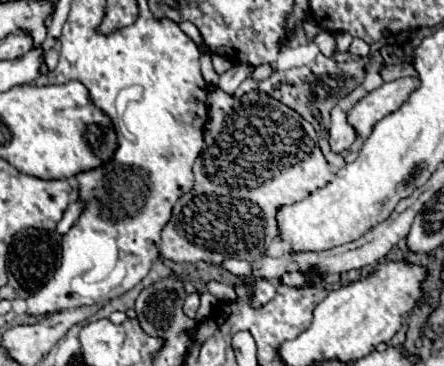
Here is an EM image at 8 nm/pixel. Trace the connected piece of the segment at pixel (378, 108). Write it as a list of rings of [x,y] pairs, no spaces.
[[[398,78],[392,82],[384,82],[380,88],[366,94],[352,110],[350,110],[350,124],[356,128],[358,136],[368,138],[374,124],[380,122],[384,116],[396,112],[408,96],[420,86],[420,80],[414,78]]]

